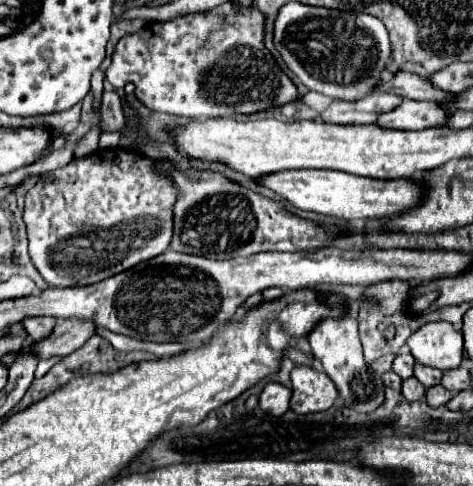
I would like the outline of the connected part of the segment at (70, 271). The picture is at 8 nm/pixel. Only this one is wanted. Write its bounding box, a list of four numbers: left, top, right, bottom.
[23,148,177,288]

